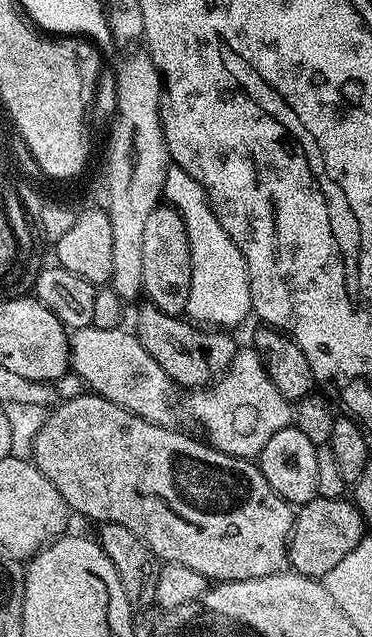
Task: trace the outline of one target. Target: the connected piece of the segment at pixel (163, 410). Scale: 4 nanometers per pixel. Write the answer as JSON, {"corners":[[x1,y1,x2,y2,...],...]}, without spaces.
{"corners":[[124,327,76,329,69,338,71,372,79,377,90,393,115,402,115,406,123,406,123,410,147,422,170,427,177,416,178,389,163,366,143,350,140,338,132,331,125,331]]}

